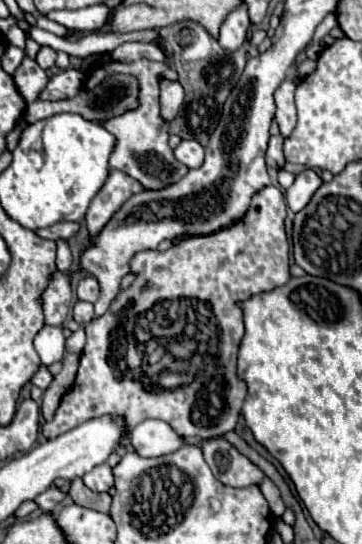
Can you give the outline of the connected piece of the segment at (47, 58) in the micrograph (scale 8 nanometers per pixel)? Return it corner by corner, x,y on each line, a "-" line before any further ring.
40,46
38,54
36,54
36,62
48,70
50,66
54,66
54,60
56,60
56,50
52,50
50,46

